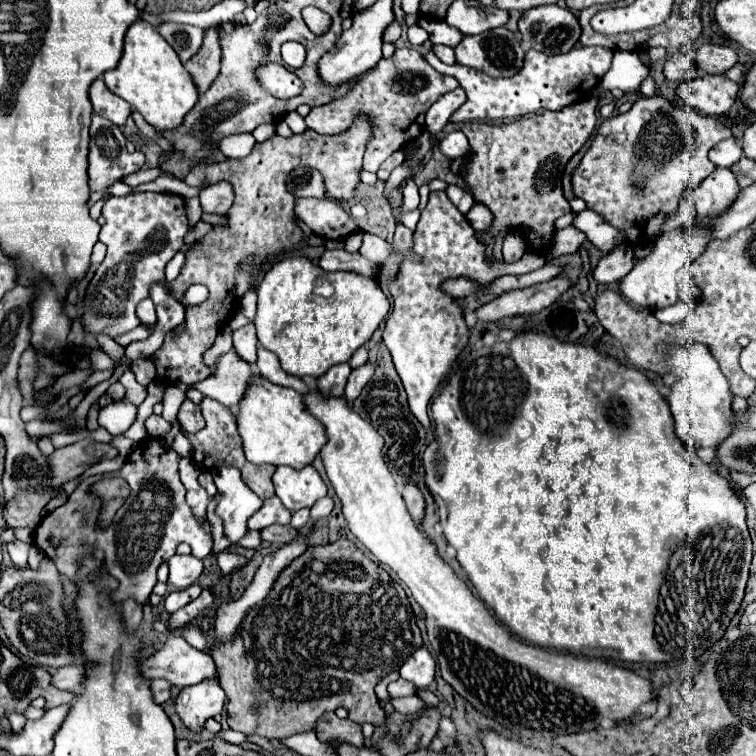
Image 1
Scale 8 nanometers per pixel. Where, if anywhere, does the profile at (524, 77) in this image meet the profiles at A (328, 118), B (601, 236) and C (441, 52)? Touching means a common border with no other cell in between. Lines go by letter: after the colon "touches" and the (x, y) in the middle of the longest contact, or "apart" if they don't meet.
A: touches (440, 72)
B: apart
C: touches (440, 59)

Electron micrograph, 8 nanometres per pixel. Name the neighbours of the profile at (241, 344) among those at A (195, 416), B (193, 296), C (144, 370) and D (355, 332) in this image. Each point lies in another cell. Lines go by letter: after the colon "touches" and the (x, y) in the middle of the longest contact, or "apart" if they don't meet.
A: apart
B: apart
C: apart
D: touches (255, 333)

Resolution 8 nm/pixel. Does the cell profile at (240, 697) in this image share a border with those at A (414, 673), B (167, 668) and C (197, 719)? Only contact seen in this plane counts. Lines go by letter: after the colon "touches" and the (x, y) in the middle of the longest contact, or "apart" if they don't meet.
A: touches (407, 655)
B: touches (214, 663)
C: touches (224, 692)

